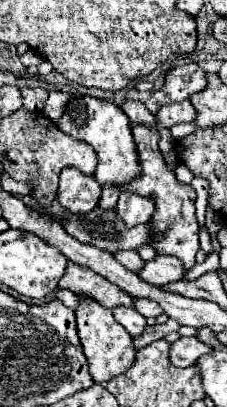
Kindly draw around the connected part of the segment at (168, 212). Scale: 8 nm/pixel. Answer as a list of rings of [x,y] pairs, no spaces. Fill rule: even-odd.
[[[138,123],[132,127],[136,145],[138,145],[138,155],[140,155],[140,165],[142,165],[142,177],[128,183],[124,189],[132,191],[136,195],[148,195],[156,201],[156,213],[152,215],[152,225],[154,225],[154,235],[152,235],[152,247],[160,255],[174,255],[182,259],[186,269],[194,267],[194,255],[200,249],[198,245],[198,221],[194,215],[194,201],[196,201],[196,191],[190,185],[184,185],[176,179],[174,171],[168,169],[160,149],[160,133],[156,127],[148,127],[144,123]]]

